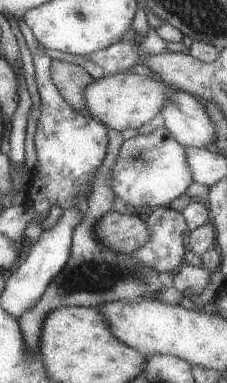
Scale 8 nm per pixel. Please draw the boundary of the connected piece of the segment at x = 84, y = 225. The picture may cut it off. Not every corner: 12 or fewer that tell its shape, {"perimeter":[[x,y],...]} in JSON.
{"perimeter":[[107,155],[73,229],[68,266],[18,319],[31,354],[54,309],[158,300],[159,272],[108,248],[100,220],[118,196]]}

